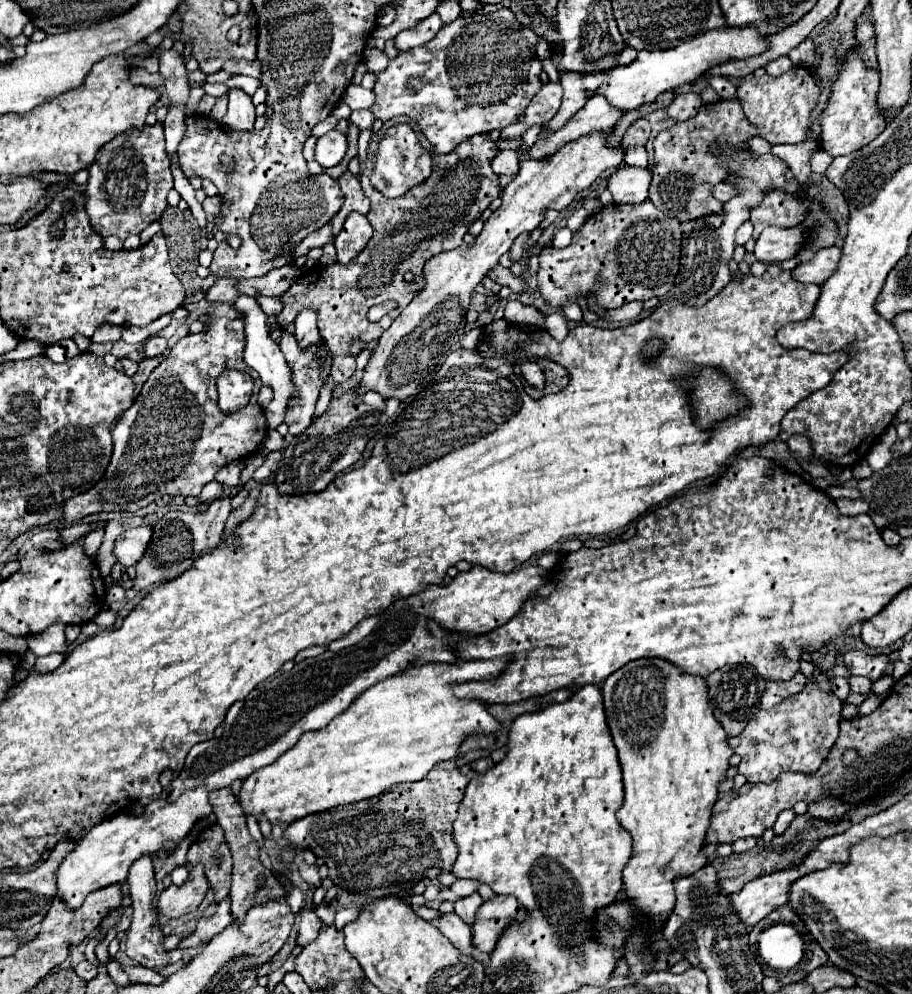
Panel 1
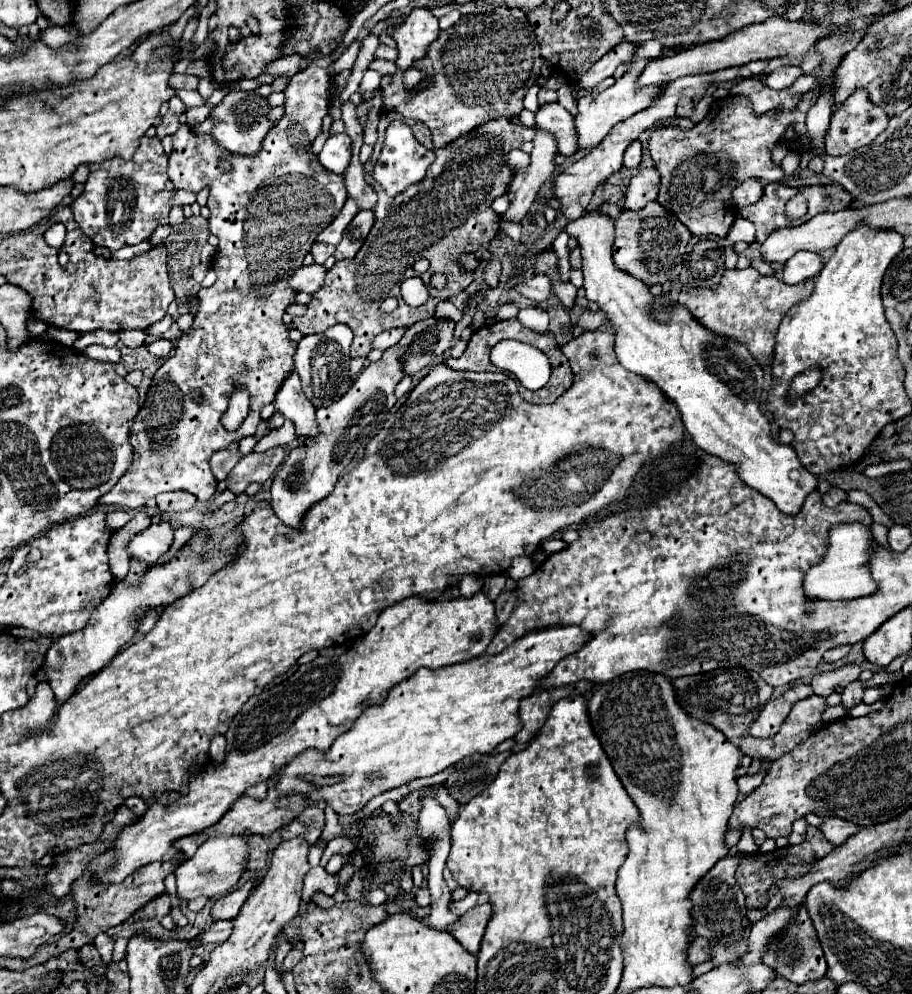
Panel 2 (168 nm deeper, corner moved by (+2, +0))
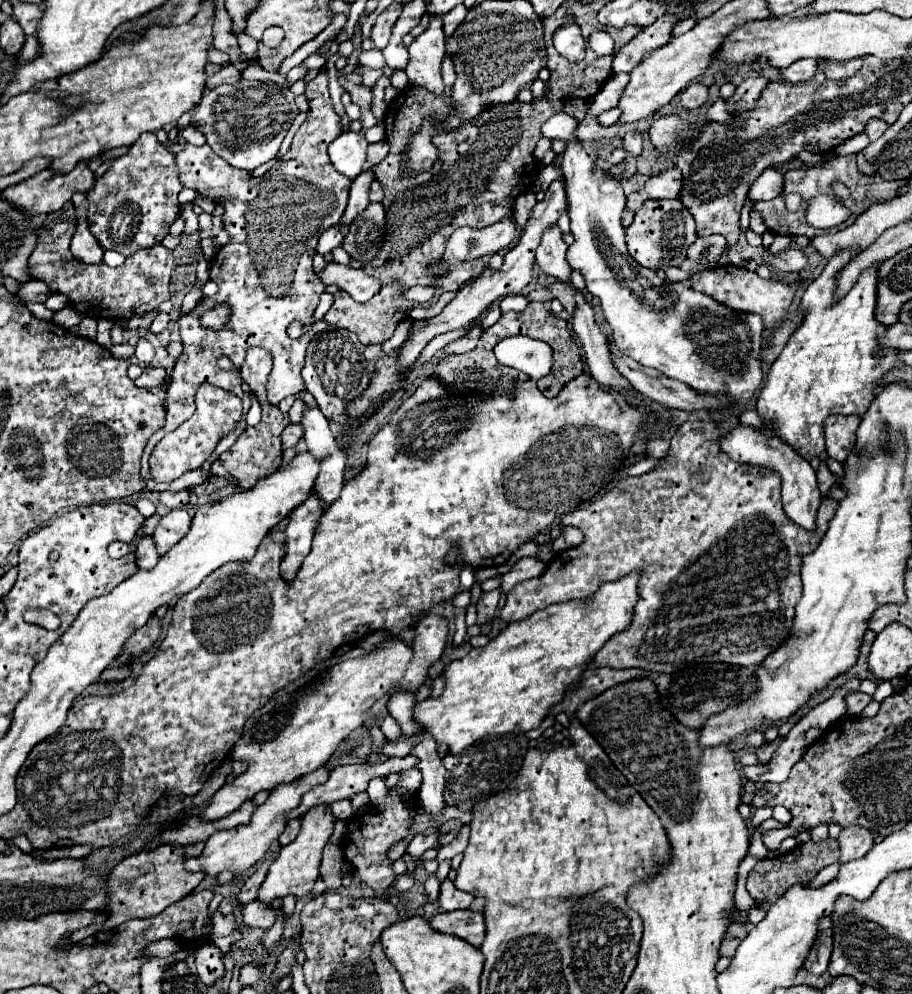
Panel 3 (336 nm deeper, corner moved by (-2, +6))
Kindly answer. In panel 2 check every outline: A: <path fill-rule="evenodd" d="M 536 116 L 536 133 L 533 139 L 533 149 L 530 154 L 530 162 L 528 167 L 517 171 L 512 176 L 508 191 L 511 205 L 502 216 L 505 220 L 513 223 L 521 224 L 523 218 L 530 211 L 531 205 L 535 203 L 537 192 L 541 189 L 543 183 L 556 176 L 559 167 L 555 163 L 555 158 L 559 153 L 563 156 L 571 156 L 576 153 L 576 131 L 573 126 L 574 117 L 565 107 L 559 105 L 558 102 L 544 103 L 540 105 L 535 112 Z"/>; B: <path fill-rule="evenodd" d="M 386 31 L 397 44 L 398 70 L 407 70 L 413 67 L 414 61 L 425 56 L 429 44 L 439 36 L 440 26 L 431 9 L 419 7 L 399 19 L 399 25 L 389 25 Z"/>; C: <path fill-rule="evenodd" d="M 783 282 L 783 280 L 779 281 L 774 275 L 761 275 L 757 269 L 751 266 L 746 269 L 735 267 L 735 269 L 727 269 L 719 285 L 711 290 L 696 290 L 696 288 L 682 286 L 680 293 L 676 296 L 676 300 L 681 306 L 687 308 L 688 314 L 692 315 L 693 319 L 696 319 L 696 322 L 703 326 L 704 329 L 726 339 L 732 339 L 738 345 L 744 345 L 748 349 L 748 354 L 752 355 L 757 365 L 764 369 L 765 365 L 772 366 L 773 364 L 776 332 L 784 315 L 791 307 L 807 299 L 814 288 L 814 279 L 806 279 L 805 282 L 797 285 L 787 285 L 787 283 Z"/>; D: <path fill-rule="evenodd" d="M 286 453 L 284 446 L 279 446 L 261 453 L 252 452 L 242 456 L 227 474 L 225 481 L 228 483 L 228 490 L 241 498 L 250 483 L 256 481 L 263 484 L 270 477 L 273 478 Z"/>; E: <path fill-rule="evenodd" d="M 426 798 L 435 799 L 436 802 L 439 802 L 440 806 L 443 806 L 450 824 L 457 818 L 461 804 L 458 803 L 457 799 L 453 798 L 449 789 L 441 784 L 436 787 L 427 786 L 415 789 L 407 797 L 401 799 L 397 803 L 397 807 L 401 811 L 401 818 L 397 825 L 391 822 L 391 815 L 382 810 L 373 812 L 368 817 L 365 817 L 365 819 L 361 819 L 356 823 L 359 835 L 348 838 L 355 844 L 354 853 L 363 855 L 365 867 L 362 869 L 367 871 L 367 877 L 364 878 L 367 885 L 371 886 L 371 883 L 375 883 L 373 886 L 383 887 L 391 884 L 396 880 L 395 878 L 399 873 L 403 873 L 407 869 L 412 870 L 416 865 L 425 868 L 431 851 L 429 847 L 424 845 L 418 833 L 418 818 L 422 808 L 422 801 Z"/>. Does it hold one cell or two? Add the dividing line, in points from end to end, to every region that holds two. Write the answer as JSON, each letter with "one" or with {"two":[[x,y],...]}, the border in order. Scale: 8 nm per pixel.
{"A":{"two":[[536,128],[542,127],[554,136],[559,152]]},"B":"one","C":"one","D":"one","E":"one"}

